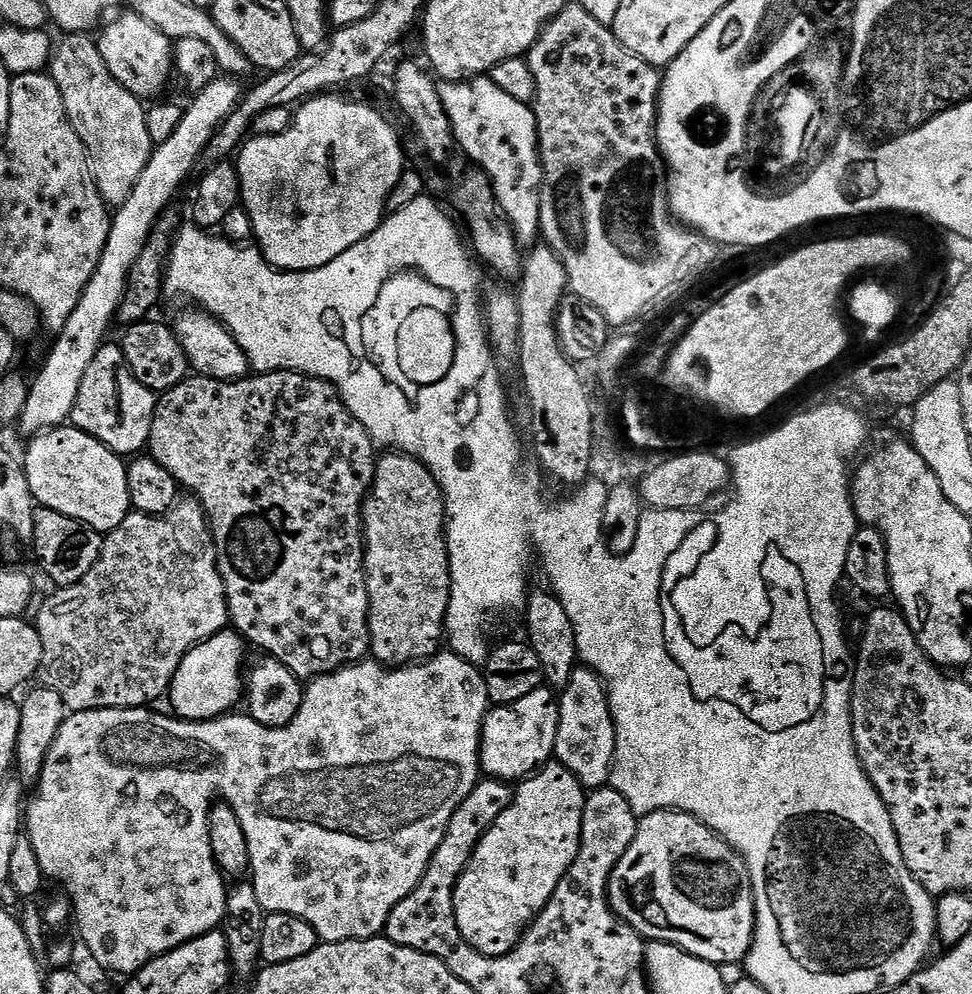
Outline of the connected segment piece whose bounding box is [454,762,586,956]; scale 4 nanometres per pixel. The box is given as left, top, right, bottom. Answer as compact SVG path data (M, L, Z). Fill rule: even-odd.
M558 762L545 764L540 771L533 772L528 779L521 780L515 785L510 806L506 806L502 810L502 814L498 814L498 818L488 827L483 838L477 842L476 849L466 866L466 870L462 870L462 874L456 880L456 889L454 890L456 929L460 931L462 938L467 944L474 950L478 950L478 954L483 956L505 956L507 952L511 952L524 929L535 920L538 913L550 902L554 890L558 890L558 882L562 882L566 870L570 870L574 858L578 858L580 839L582 838L582 814L584 813L585 799L586 789L578 782L578 778L574 778L574 774L570 774L570 770L566 770L566 766L562 766Z

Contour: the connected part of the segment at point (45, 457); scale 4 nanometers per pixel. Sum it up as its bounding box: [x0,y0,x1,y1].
[22,426,132,534]

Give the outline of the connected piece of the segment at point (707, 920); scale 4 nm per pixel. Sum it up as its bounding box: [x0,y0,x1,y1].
[608,810,756,966]

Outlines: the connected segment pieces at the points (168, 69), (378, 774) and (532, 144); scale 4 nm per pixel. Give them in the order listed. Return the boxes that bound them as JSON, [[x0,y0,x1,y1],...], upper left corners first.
[[95,10,174,102],[26,650,490,974],[439,78,544,249]]

